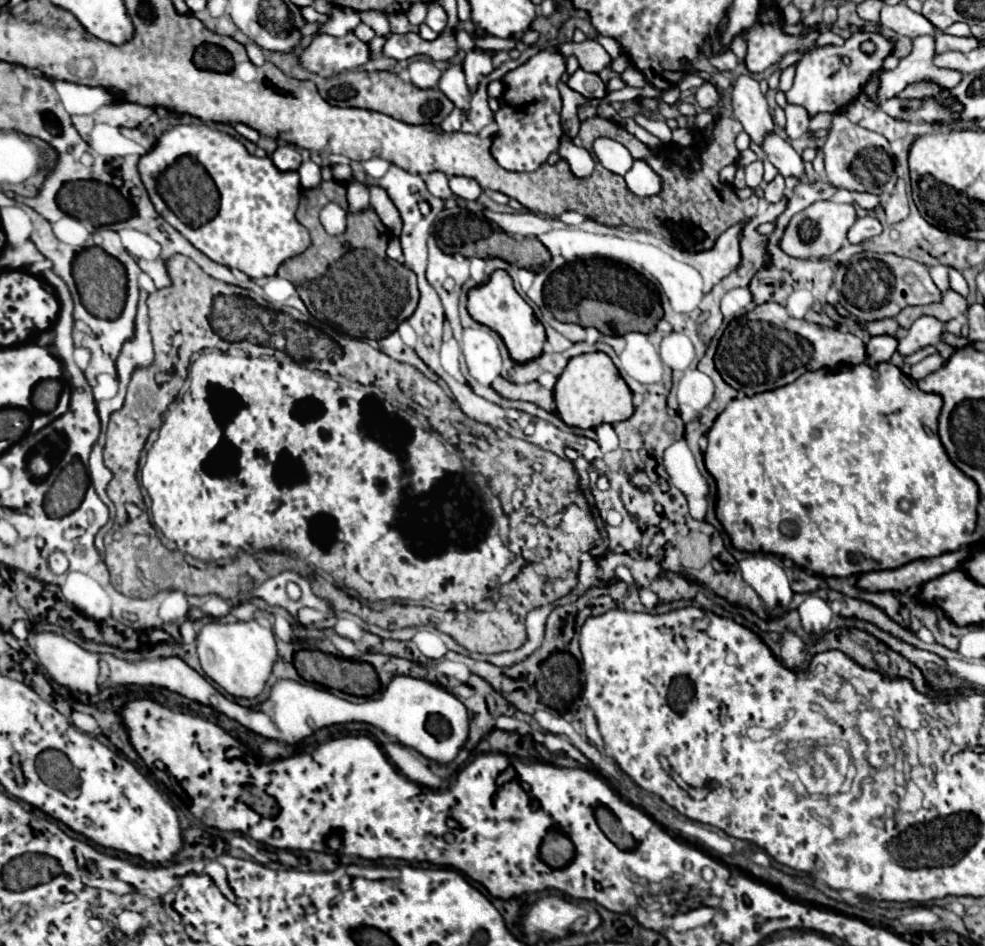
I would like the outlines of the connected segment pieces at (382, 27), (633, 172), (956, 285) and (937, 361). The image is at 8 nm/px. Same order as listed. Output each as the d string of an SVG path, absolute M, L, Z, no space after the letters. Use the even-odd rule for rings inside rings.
M362 12L360 18L362 18L364 24L368 24L368 26L376 32L376 36L388 38L388 36L392 34L390 24L388 24L388 16L386 14L382 14L382 12Z
M634 160L634 166L624 174L626 186L640 198L656 196L662 190L660 176L648 166L646 160Z
M950 270L950 286L952 286L952 290L954 292L958 292L960 296L968 296L968 284L966 284L966 280L964 280L964 276L960 274L960 272L956 272L956 270Z
M932 354L932 356L926 356L924 360L920 360L916 366L912 366L910 370L910 376L914 378L914 380L922 380L922 378L926 378L928 374L932 374L932 372L936 372L942 364L944 364L946 360L940 356L940 354Z

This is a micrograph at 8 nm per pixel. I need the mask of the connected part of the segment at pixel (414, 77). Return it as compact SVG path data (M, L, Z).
M412 60L408 66L410 80L418 88L434 88L440 80L440 70L434 66L432 60Z

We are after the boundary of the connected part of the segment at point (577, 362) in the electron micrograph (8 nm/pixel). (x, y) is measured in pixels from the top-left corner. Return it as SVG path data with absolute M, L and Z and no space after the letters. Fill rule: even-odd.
M604 352L576 356L568 362L554 386L556 414L566 426L596 428L600 424L616 424L628 420L634 414L632 392L620 378L614 362Z

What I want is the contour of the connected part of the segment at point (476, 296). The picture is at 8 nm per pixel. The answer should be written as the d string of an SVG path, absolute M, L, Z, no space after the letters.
M496 270L484 286L476 286L468 292L468 312L476 322L488 326L490 330L502 336L508 354L516 364L526 364L544 352L544 326L536 320L534 310L514 290L512 278L504 270Z

